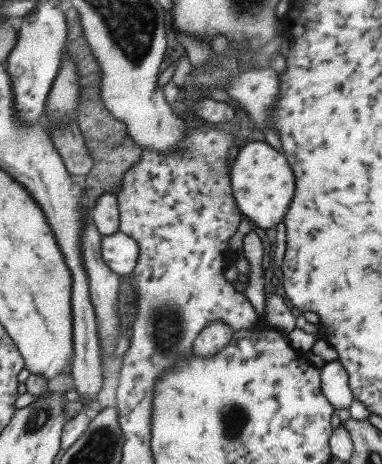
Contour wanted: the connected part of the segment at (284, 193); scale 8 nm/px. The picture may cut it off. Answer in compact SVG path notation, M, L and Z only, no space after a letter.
M248 142L238 149L230 168L230 189L233 200L243 217L263 230L283 220L293 194L293 176L283 153L265 142Z

